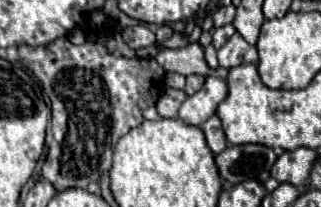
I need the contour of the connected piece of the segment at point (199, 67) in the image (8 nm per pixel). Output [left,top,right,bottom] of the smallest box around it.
[156,43,226,77]

